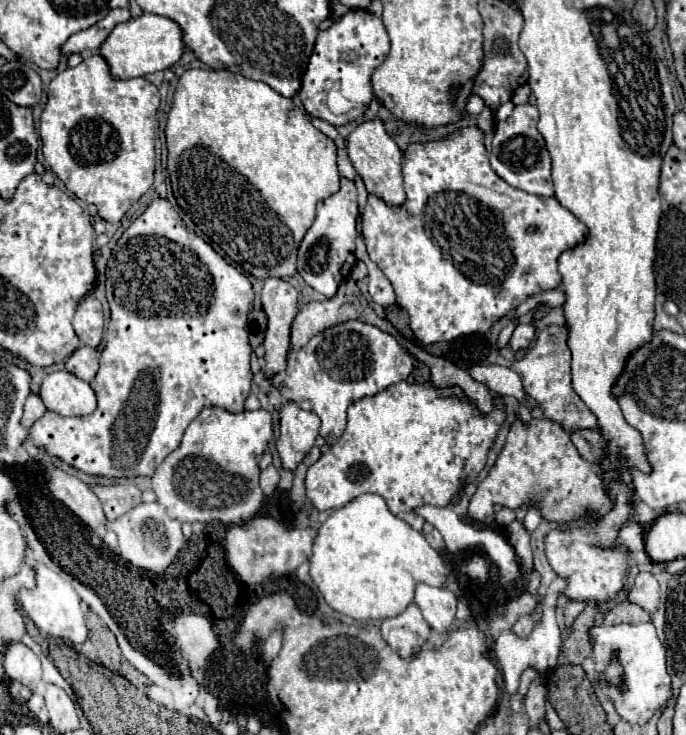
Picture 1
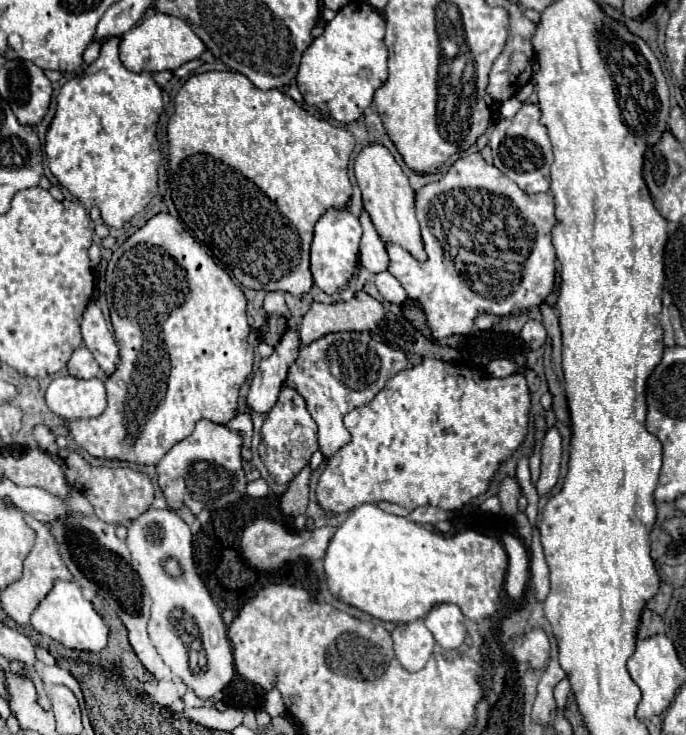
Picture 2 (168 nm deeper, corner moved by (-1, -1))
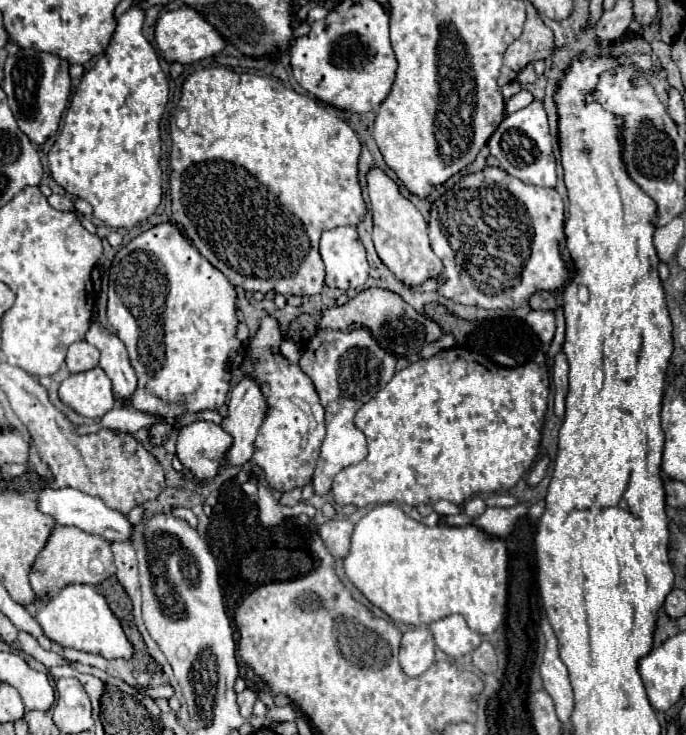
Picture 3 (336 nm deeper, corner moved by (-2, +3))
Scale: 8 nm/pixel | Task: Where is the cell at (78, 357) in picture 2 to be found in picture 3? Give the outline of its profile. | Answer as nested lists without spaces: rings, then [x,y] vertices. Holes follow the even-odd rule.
[[[85,340],[75,342],[69,346],[65,364],[69,372],[87,372],[99,364],[99,350]]]

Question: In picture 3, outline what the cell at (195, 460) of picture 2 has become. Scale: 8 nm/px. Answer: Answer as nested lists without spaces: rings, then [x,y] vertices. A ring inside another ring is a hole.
[[[193,422],[189,426],[183,426],[179,430],[179,438],[177,438],[177,456],[183,462],[185,468],[189,468],[197,480],[211,480],[219,474],[219,470],[223,468],[223,460],[225,460],[225,452],[231,448],[233,438],[215,422]]]

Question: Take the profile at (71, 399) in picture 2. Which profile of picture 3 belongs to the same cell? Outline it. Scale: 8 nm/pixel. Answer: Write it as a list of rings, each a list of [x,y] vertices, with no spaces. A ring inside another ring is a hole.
[[[101,366],[81,374],[71,374],[67,380],[63,380],[59,398],[77,414],[87,418],[101,418],[115,406],[111,380]]]

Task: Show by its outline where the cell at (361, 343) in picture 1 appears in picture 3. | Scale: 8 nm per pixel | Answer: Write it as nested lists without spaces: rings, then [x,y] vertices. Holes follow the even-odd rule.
[[[355,328],[347,332],[319,330],[319,334],[311,338],[307,348],[303,350],[299,366],[311,378],[315,392],[319,394],[327,422],[327,436],[321,444],[321,454],[317,458],[317,468],[313,474],[315,494],[329,494],[335,474],[349,464],[361,462],[367,456],[367,440],[363,432],[355,426],[353,418],[357,410],[393,378],[395,364],[397,358],[385,352],[365,328]]]

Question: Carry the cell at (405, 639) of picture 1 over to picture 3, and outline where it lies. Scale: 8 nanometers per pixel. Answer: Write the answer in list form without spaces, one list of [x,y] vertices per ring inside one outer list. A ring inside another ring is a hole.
[[[415,628],[403,634],[399,662],[407,676],[415,676],[415,664],[435,662],[435,642],[427,628]]]

